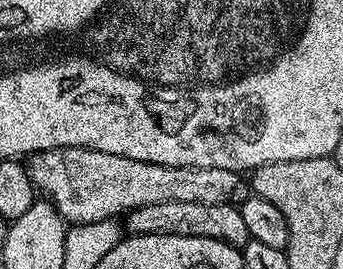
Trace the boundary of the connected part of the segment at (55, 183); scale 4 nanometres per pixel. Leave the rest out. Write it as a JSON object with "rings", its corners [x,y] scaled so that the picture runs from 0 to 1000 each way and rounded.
{"rings":[[[233,543],[120,558],[76,591],[79,647],[105,710],[152,751],[198,833],[280,825],[367,803],[379,781],[423,758],[484,758],[531,743],[560,758],[668,758],[726,732],[726,691],[706,643],[668,625],[574,625],[434,610],[423,595],[376,595],[318,565],[283,565]]]}

